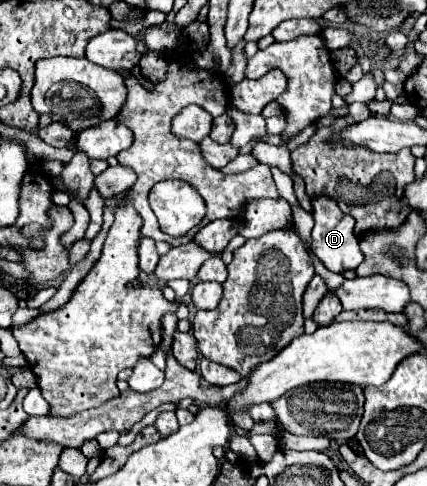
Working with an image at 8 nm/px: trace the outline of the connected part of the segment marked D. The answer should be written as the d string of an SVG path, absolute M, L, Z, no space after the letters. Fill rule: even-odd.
M311 196L311 206L313 206L313 218L315 218L313 250L319 256L319 260L331 272L355 270L363 260L363 252L359 250L359 238L355 236L355 218L343 214L335 204L335 200L327 196Z

